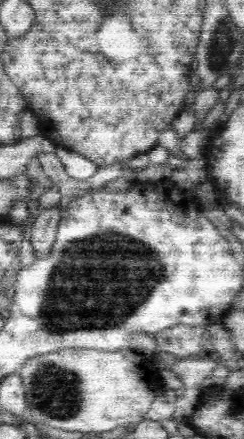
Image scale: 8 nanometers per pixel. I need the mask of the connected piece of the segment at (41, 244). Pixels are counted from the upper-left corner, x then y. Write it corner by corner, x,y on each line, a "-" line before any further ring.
54,206
37,214
32,226
32,245
35,249
35,259
46,258
52,251
63,212
60,207

